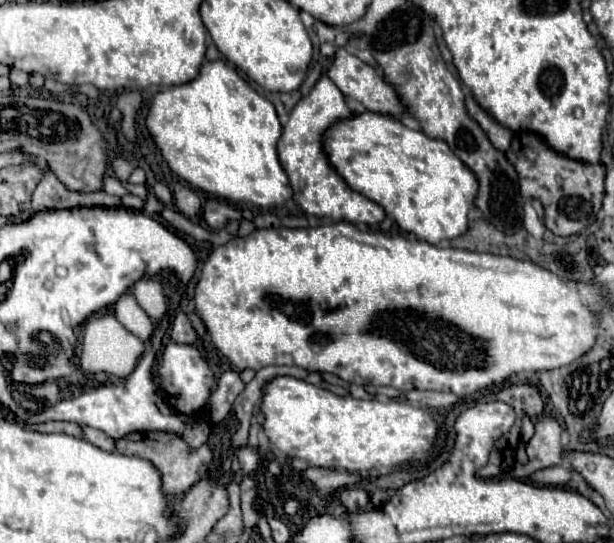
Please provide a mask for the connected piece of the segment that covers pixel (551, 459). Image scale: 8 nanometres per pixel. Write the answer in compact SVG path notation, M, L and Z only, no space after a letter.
M537 419L535 421L535 435L531 437L531 441L527 443L527 455L529 455L529 463L523 465L523 479L527 479L527 475L545 469L545 467L553 467L553 465L561 465L561 427L555 419Z

